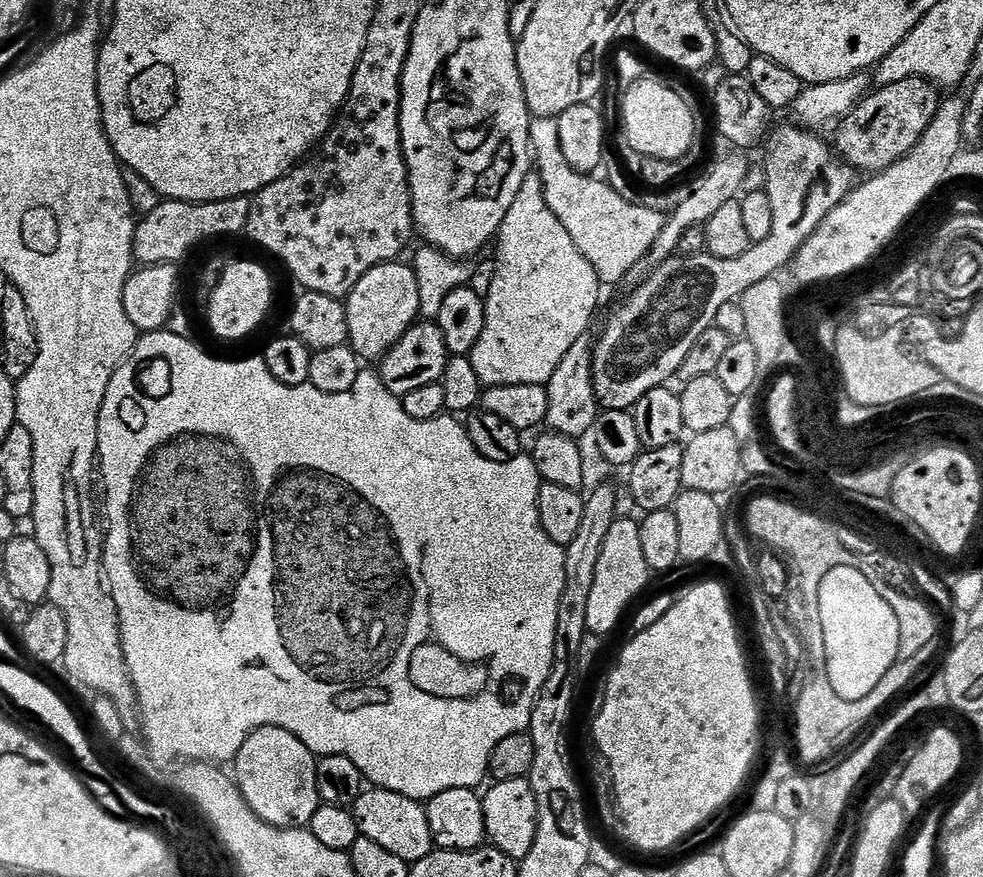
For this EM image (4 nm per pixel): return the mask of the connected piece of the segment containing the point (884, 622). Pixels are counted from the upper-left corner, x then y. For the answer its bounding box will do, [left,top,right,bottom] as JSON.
[814,566,898,700]

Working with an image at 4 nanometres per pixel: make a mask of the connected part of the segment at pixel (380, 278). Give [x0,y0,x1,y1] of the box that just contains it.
[344,262,420,362]

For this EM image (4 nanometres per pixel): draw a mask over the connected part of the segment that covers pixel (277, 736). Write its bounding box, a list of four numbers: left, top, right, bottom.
[234,726,321,828]

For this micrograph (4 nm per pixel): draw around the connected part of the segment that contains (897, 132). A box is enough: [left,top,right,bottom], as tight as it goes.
[835,78,941,173]

